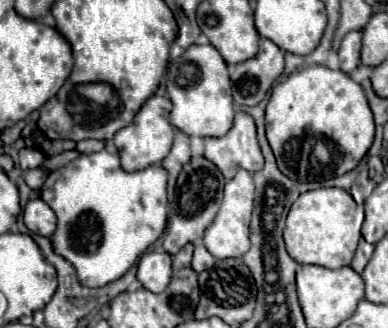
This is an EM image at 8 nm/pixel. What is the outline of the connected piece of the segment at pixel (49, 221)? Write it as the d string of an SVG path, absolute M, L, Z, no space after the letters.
M29 200L23 210L25 226L39 236L51 236L55 232L55 212L43 200Z

